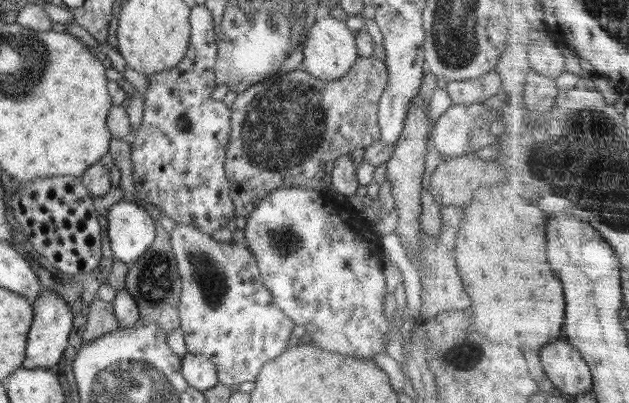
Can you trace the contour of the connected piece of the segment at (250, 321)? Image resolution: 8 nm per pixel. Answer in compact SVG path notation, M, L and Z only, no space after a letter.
M183 223L175 225L170 237L182 283L178 314L188 352L213 362L218 369L218 381L224 385L255 382L263 363L277 359L289 348L296 324L275 304L261 280L254 253L248 247L216 241L211 234Z

